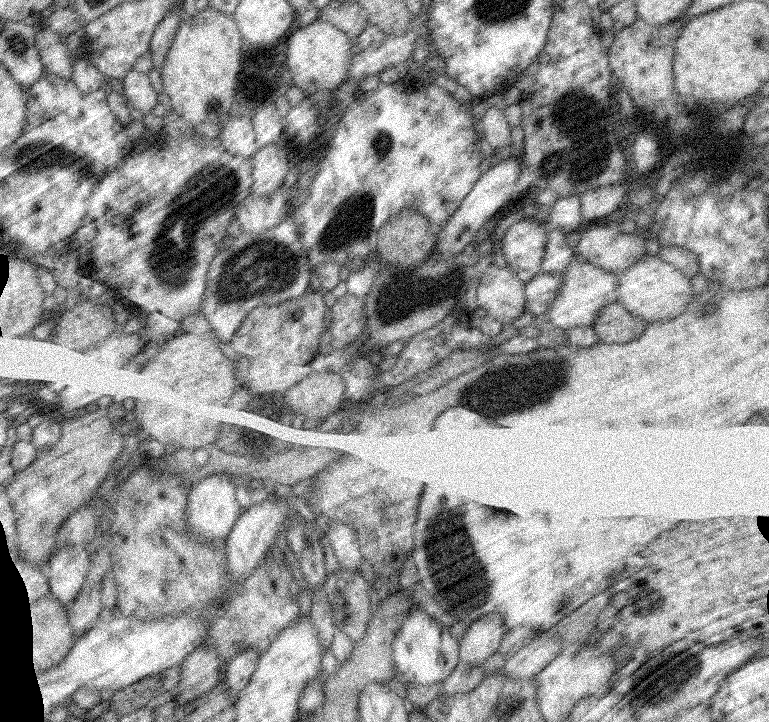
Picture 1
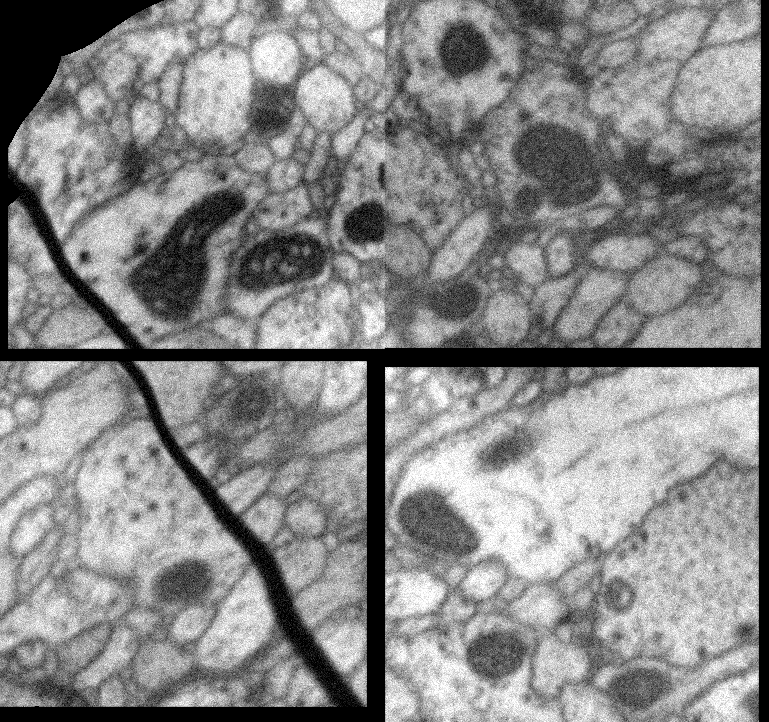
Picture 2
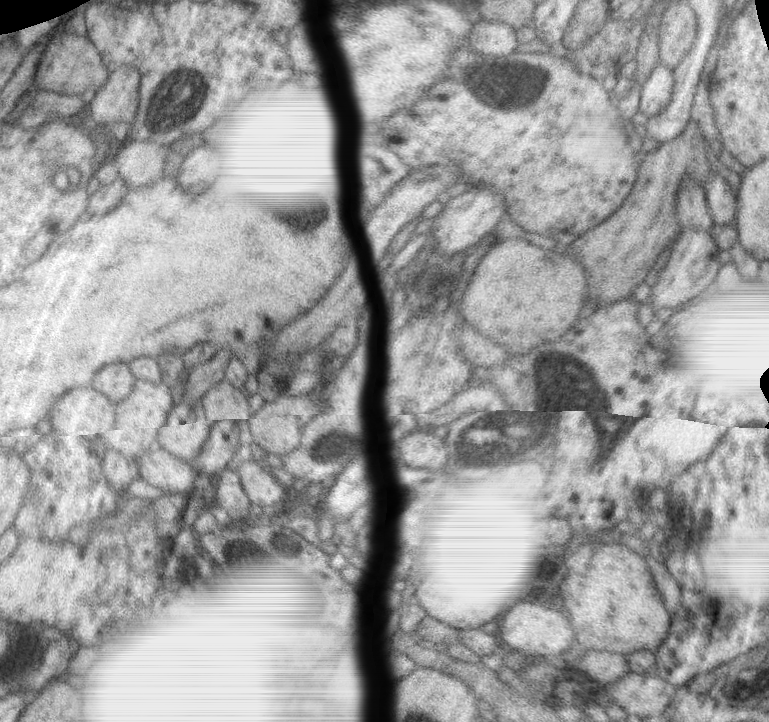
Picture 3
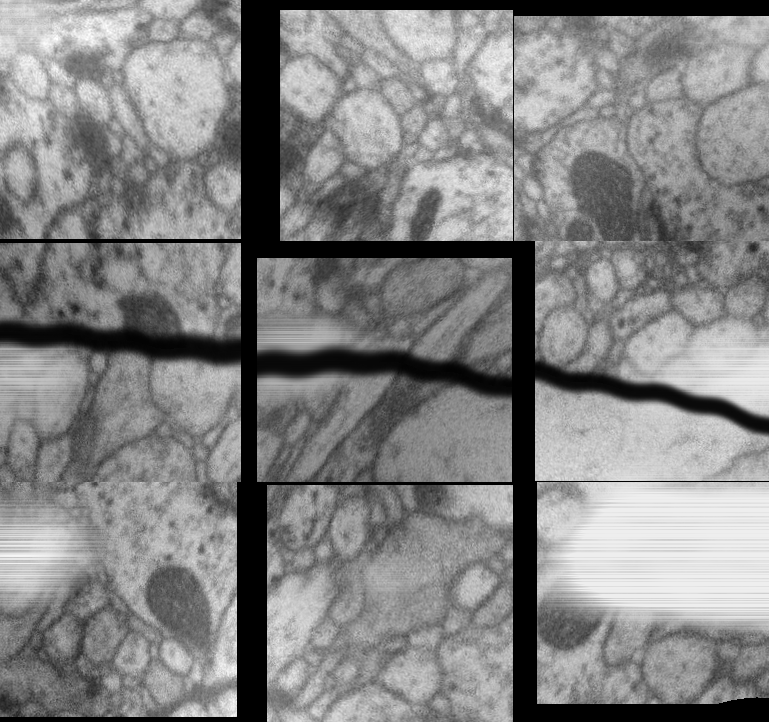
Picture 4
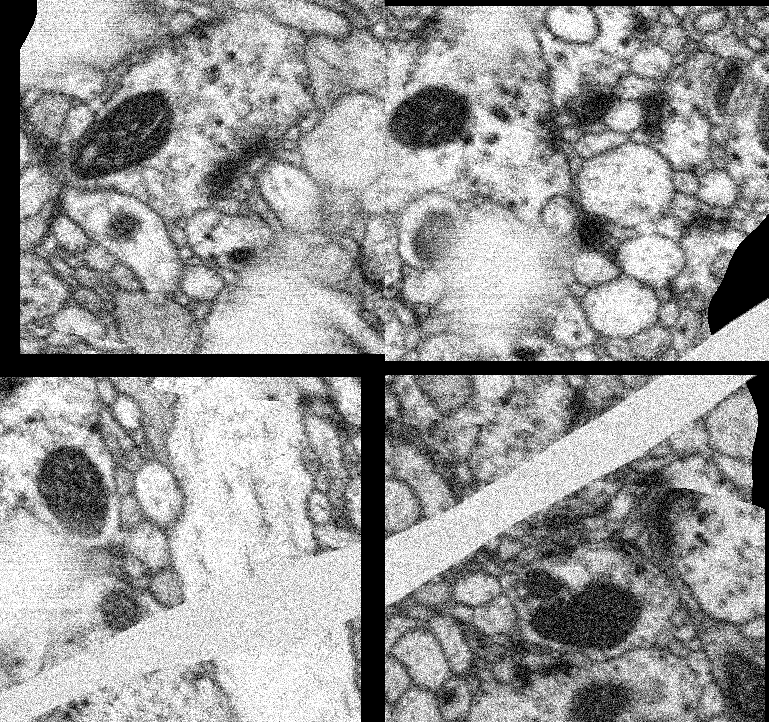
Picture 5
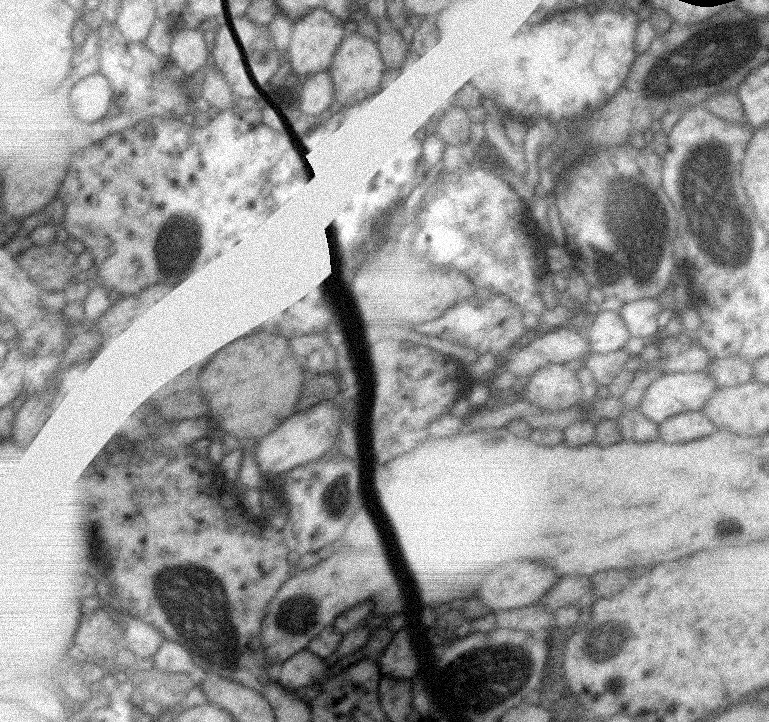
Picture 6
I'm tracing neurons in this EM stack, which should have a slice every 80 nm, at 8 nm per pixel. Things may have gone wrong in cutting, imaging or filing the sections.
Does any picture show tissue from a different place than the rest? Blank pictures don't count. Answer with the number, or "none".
none

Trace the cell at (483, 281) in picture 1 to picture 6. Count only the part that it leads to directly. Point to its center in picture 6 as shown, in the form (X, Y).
(552, 388)

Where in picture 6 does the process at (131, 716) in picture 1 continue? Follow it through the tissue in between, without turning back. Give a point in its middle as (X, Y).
(143, 639)

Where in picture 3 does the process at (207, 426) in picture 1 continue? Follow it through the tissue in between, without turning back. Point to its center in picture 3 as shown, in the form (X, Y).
(524, 295)

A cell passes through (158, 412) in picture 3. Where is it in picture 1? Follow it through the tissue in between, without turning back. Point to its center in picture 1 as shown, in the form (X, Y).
(586, 287)

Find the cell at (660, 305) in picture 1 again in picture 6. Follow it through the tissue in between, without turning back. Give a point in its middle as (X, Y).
(751, 409)

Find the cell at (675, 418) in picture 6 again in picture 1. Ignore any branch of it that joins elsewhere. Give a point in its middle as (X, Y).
(616, 325)

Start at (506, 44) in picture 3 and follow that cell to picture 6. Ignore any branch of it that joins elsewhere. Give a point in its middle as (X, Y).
(173, 658)

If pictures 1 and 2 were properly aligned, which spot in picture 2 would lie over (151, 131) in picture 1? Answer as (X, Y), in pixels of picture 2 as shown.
(155, 161)

